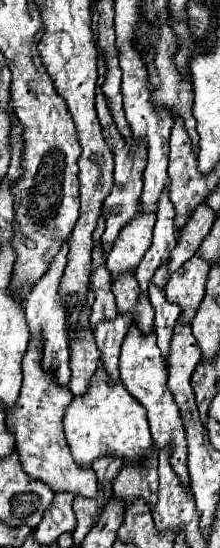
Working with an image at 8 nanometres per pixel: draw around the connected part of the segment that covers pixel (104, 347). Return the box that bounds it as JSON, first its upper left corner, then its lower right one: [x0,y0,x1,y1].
[94,315,132,381]

